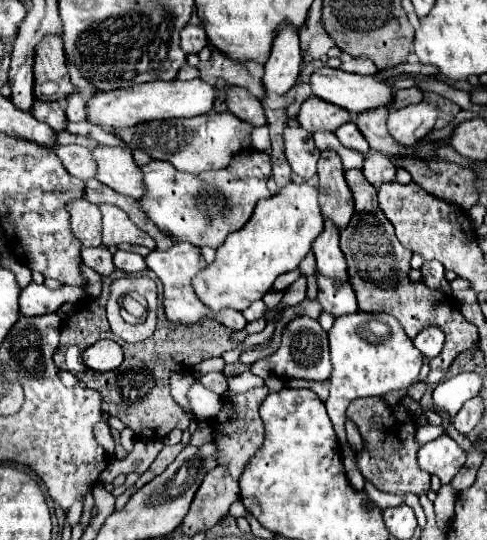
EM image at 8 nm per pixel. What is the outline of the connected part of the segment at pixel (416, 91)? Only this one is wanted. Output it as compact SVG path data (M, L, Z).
M410 87L410 89L402 89L402 91L394 93L392 107L400 109L400 107L406 107L406 105L412 105L412 103L420 103L420 101L422 101L422 89L420 87Z

